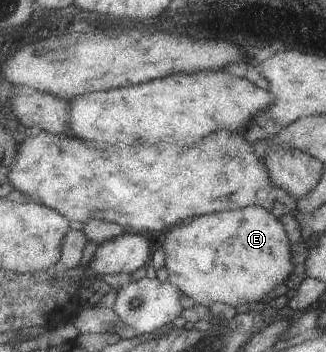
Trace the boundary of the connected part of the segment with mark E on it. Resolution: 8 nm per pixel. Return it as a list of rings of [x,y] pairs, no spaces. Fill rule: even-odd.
[[[246,206],[234,210],[222,210],[193,217],[186,225],[172,226],[162,237],[162,249],[165,255],[167,281],[190,297],[195,304],[210,306],[214,302],[222,302],[229,306],[240,306],[243,303],[262,301],[264,297],[294,269],[290,243],[282,223],[268,211],[258,206]]]

